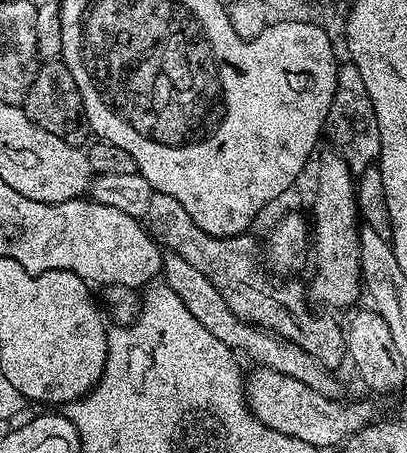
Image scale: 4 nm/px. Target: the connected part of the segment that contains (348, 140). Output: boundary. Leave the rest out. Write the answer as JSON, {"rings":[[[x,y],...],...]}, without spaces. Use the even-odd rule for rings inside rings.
{"rings":[[[351,61],[342,62],[337,68],[337,92],[329,110],[327,139],[333,142],[332,150],[354,173],[365,171],[380,160],[381,130],[377,124],[377,114],[367,93],[367,85],[363,85],[363,73],[359,73]]]}

